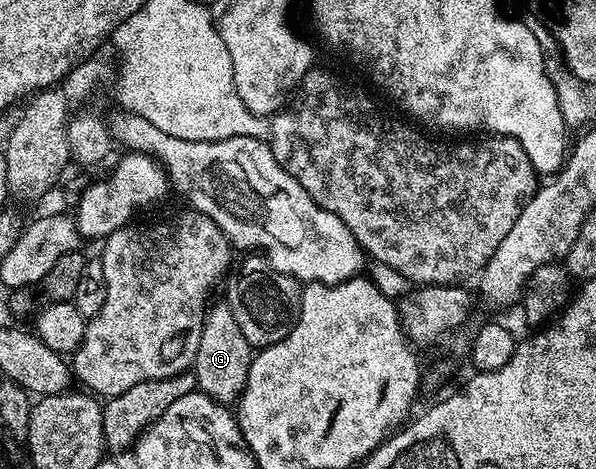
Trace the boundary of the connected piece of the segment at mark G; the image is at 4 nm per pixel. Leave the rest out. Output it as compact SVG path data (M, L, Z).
M227 302L213 303L205 312L204 325L200 327L198 354L194 365L197 389L222 405L235 405L244 393L253 355L252 344L246 342L246 334L242 334Z

